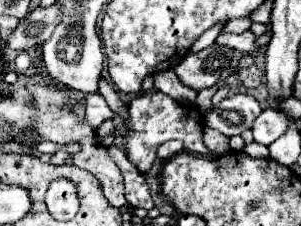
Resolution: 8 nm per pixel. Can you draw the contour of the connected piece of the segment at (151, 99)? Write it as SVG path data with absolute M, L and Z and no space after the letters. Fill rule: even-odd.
M145 92L137 98L131 100L129 104L129 130L127 130L127 140L125 140L125 150L127 158L139 168L139 172L149 172L153 162L155 162L155 152L157 148L171 138L177 138L183 142L185 152L195 154L195 156L205 156L209 154L207 146L203 144L203 118L201 114L185 108L177 100L161 94L161 92Z

